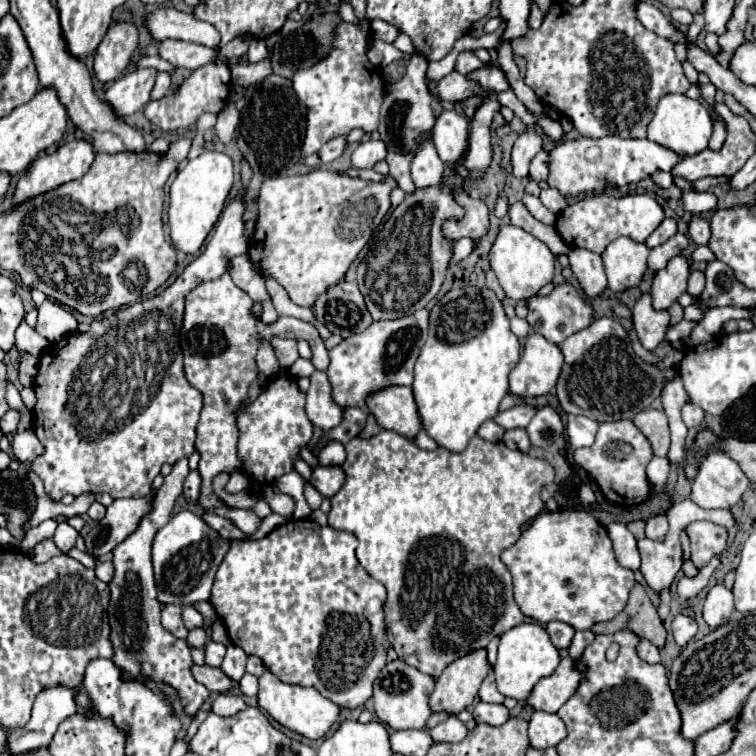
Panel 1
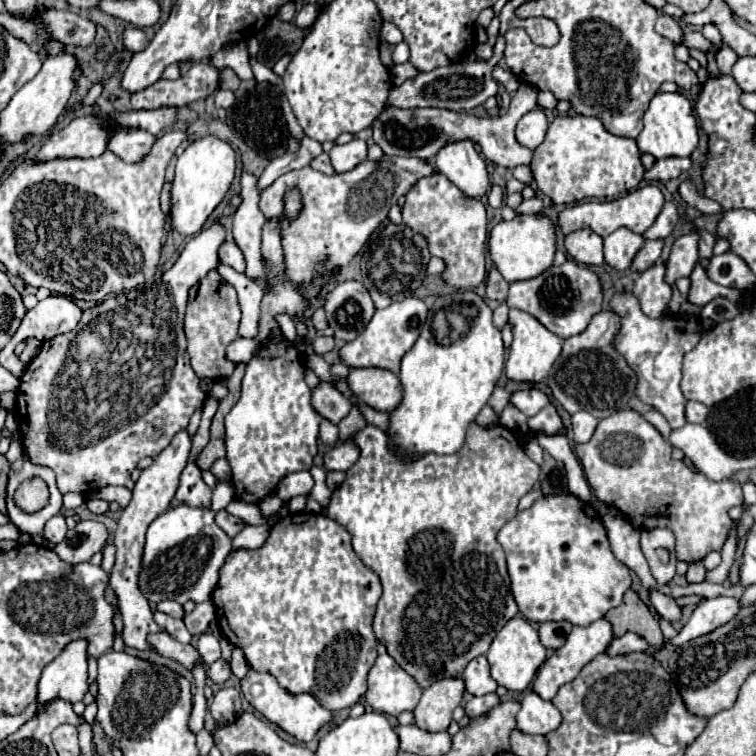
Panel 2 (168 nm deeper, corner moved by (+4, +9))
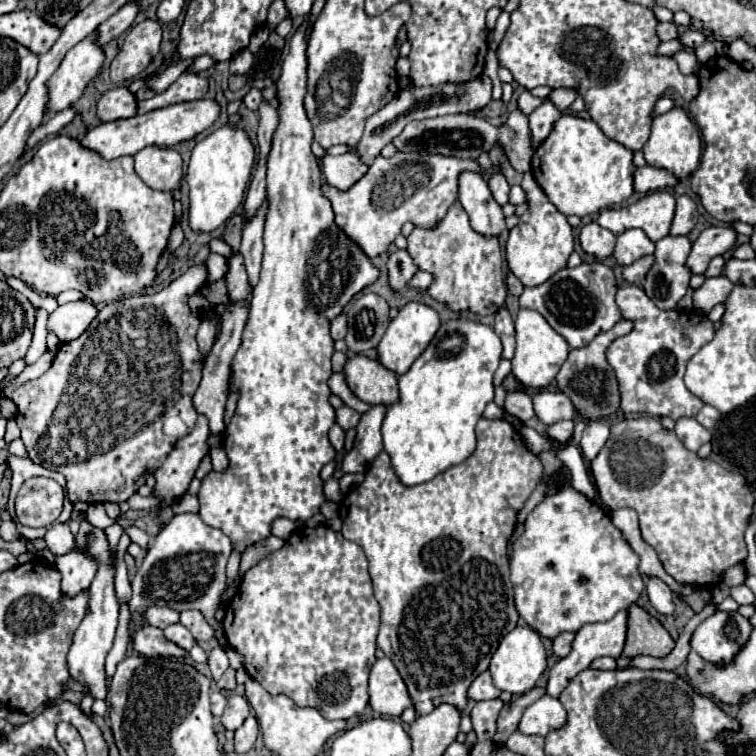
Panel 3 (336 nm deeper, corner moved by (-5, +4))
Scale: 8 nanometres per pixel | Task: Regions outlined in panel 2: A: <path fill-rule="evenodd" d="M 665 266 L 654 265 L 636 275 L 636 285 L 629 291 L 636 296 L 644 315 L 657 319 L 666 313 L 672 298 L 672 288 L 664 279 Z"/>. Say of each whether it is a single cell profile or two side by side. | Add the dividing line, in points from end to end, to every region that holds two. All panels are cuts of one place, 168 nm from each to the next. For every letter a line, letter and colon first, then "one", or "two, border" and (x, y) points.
A: one

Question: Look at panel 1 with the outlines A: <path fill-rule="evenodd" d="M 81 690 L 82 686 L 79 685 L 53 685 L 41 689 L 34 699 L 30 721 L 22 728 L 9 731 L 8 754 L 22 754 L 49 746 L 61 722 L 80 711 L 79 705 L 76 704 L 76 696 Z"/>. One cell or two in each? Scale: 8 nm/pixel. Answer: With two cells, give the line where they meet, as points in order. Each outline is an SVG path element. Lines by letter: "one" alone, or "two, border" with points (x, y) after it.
A: one

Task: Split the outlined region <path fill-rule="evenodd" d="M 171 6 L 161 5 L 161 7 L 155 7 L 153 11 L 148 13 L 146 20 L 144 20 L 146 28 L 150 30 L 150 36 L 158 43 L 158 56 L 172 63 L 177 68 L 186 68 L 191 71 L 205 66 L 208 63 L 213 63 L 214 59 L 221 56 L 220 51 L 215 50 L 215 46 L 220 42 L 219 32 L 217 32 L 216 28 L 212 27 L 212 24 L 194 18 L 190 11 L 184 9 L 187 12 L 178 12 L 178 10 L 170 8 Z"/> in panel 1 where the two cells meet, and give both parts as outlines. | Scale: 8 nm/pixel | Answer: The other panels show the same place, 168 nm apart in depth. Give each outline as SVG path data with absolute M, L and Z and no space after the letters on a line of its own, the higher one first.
M171 6L155 7L146 16L144 24L154 40L183 40L215 49L220 42L220 36L212 24L194 18L186 9L184 10L187 12L178 12L170 8Z
M166 39L157 41L157 43L160 58L167 60L177 68L186 68L191 71L213 63L214 59L221 56L219 50L194 42Z

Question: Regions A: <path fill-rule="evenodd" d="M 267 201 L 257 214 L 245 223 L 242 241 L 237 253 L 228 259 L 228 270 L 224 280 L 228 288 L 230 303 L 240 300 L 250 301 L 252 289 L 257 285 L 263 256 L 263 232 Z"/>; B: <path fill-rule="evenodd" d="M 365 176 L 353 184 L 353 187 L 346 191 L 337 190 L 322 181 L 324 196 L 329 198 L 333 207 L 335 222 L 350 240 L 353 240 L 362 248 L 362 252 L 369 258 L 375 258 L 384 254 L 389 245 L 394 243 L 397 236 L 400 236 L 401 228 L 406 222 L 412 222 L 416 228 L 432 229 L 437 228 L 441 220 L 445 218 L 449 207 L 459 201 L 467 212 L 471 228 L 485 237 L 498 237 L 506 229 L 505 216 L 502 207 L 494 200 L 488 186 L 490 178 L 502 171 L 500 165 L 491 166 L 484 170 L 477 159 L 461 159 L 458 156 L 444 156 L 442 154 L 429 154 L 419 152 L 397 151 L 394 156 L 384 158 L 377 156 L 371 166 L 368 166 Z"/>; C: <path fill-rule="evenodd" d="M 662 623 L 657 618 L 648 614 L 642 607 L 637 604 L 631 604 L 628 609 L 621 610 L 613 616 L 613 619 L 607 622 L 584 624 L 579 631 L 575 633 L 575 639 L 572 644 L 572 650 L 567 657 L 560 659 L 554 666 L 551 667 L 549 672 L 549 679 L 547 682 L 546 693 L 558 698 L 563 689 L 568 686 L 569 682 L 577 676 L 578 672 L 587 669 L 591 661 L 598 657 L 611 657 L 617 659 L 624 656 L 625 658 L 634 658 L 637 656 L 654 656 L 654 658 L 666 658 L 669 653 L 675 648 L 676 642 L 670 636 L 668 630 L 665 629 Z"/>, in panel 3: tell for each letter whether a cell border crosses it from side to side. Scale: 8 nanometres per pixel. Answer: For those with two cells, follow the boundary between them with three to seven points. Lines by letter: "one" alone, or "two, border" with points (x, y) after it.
A: two, border (238, 250), (243, 258), (247, 282), (251, 289)
B: two, border (487, 181), (476, 171), (464, 171), (457, 180), (458, 200)
C: two, border (628, 609), (625, 641), (621, 650), (622, 654)

